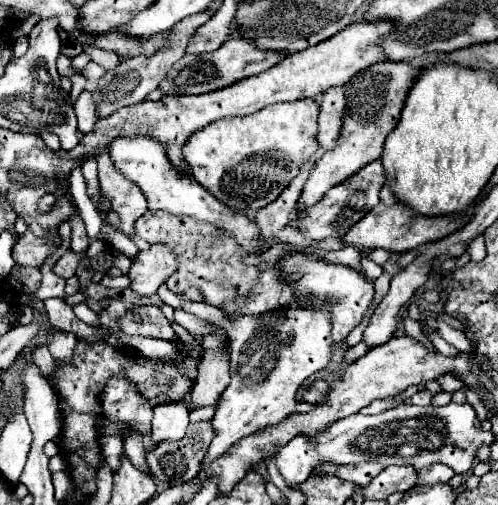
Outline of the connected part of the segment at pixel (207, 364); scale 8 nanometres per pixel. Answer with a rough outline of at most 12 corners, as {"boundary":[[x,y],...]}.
{"boundary":[[183,310],[175,322],[203,338],[195,406],[215,406],[229,384],[229,336]]}

